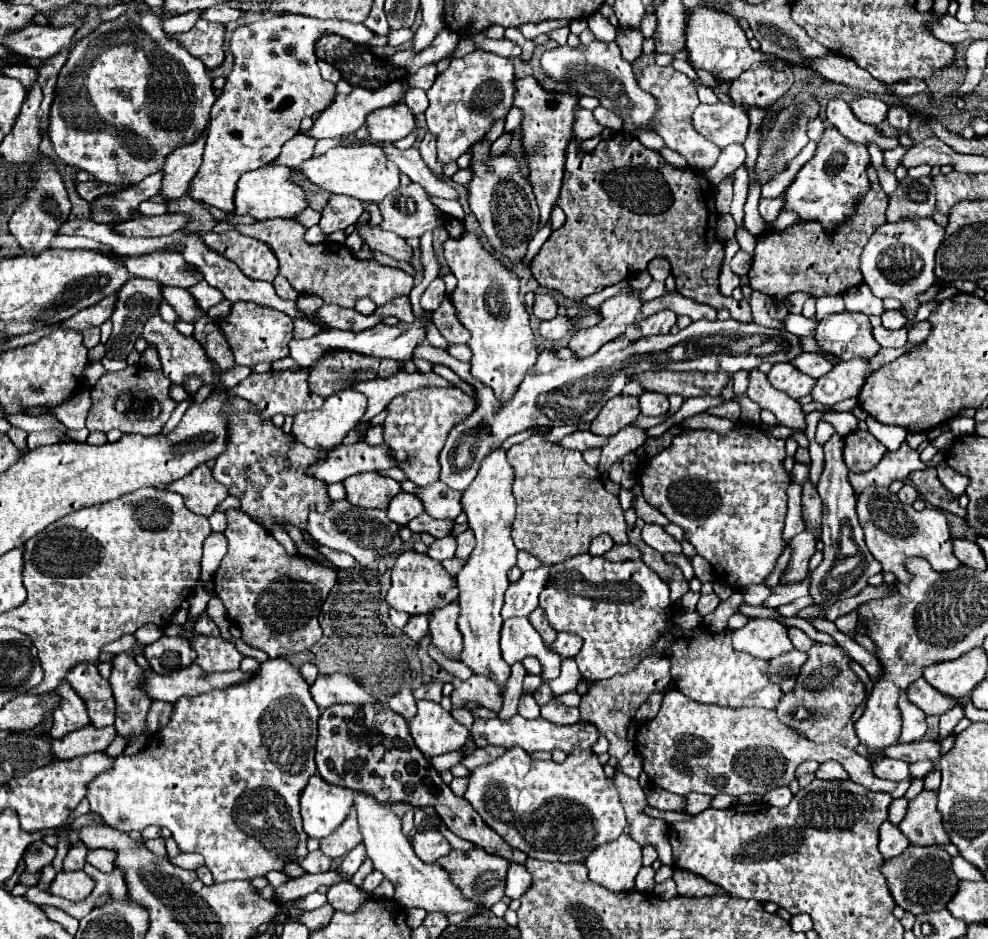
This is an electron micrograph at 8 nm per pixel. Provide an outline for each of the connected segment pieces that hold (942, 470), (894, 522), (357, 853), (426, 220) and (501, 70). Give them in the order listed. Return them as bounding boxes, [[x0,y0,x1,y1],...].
[[937,461,967,497],[857,487,961,583],[339,843,365,877],[379,183,445,239],[425,51,515,163]]

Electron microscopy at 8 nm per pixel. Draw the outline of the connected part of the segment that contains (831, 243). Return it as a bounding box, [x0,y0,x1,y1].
[749,191,887,299]

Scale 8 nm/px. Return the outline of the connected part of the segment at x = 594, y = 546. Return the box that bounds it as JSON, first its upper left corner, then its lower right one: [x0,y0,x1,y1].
[589,535,615,555]

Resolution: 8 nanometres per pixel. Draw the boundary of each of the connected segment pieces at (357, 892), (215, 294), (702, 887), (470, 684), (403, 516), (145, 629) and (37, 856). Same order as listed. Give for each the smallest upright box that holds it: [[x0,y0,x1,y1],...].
[[327,883,369,913],[189,281,223,311],[675,867,727,897],[451,675,502,712],[387,491,423,525],[135,625,163,643],[23,841,57,874]]

